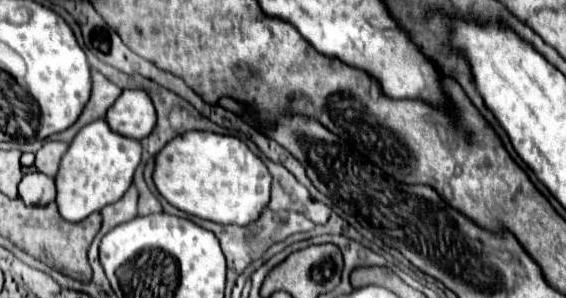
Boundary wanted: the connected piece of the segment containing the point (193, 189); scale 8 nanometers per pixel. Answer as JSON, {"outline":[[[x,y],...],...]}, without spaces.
{"outline":[[[210,131],[184,133],[170,141],[158,155],[154,185],[176,209],[220,225],[250,225],[270,203],[272,177],[248,145],[230,135]]]}

